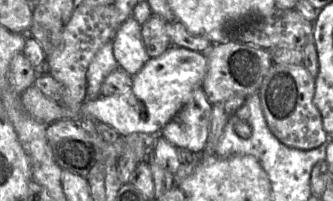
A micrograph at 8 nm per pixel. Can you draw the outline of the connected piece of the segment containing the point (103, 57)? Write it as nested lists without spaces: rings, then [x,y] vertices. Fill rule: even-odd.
[[[108,42],[99,49],[88,65],[86,100],[102,96],[101,85],[104,79],[117,68],[120,67],[114,58],[113,44]]]

